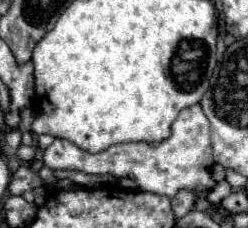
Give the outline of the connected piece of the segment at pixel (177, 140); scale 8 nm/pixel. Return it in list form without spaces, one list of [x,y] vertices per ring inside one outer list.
[[[191,105],[183,109],[171,125],[171,135],[157,147],[149,143],[123,143],[113,145],[101,153],[87,153],[73,145],[67,139],[55,139],[43,155],[45,167],[57,169],[75,169],[91,175],[113,175],[115,179],[131,179],[137,189],[151,191],[173,199],[181,189],[193,191],[195,195],[207,193],[215,187],[211,177],[211,139],[209,139],[209,119],[205,117],[201,105]]]

